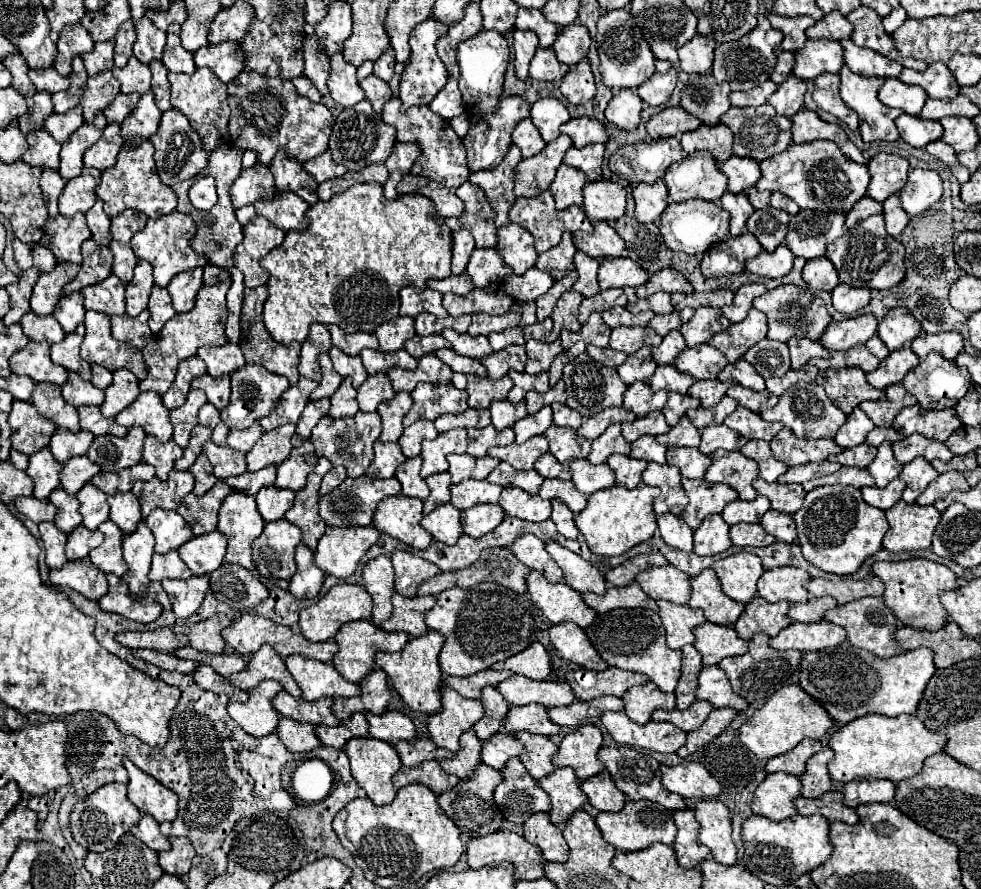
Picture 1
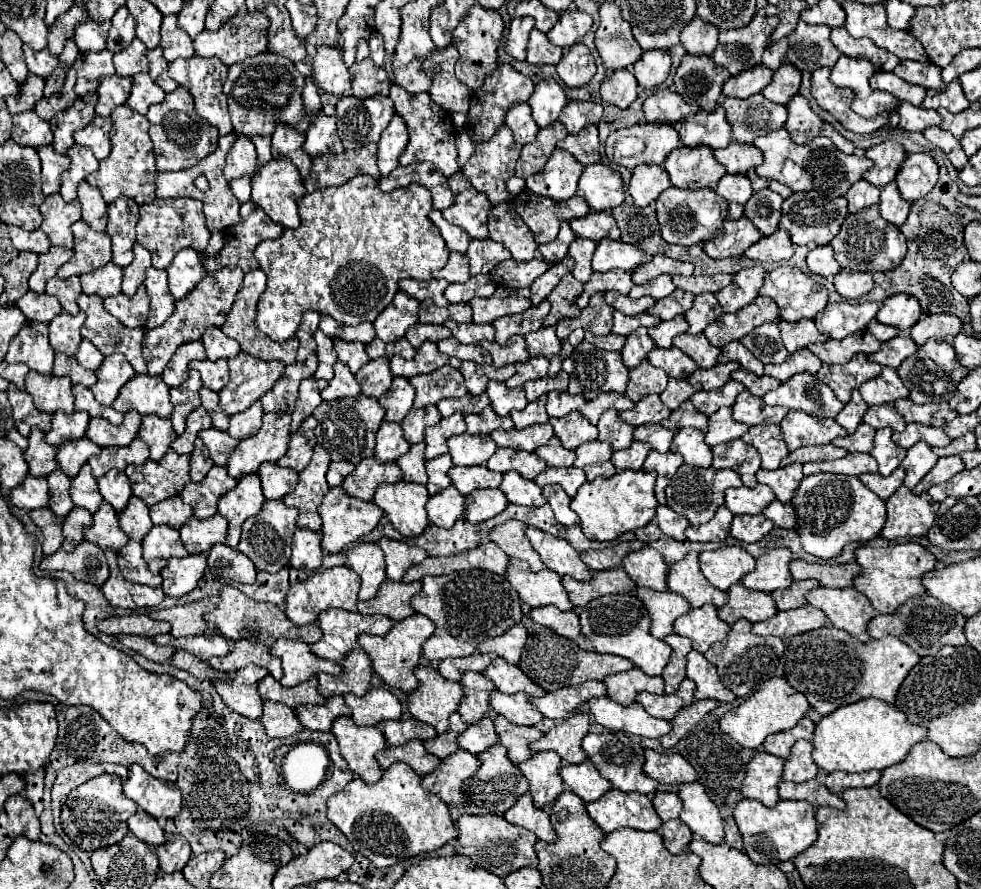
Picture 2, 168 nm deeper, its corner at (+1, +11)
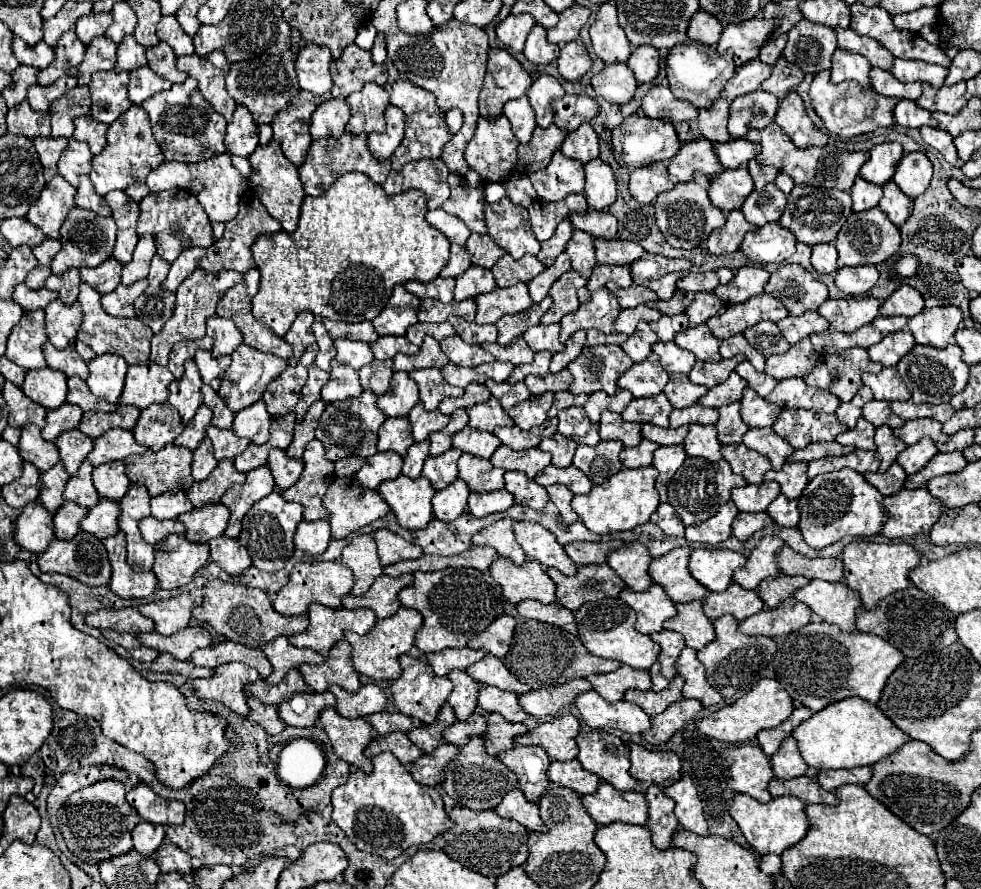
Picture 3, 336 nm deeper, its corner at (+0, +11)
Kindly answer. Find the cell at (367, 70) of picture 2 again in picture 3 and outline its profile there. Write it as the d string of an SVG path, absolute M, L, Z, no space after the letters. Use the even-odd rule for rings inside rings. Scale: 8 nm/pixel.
M350 44L344 54L332 62L332 76L334 84L340 88L342 96L350 96L358 92L364 84L376 82L378 86L386 86L388 74L384 64L374 64L368 50Z

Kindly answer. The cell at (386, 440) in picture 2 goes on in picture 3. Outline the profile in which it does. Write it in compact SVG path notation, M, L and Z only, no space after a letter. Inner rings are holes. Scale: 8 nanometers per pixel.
M386 418L386 424L380 428L378 434L378 452L392 450L404 458L408 446L412 444L414 440L410 436L408 418Z

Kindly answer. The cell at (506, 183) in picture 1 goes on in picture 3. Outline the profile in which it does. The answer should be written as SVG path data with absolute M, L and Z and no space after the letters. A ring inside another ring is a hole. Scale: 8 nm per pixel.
M504 116L496 120L478 120L478 128L468 142L464 158L474 168L482 182L504 182L516 168L518 140L512 136L510 124Z

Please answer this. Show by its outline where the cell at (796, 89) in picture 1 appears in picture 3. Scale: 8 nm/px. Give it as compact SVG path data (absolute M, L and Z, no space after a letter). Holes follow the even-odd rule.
M780 58L776 62L776 66L772 68L772 76L762 84L762 90L774 94L778 100L782 100L788 92L796 90L796 86L802 82L804 74L800 72L800 68L796 68L794 64L788 64L784 58Z

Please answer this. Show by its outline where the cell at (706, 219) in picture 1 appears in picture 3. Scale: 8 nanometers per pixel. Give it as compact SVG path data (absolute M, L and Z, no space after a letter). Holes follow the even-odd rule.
M694 176L690 182L676 184L672 190L656 198L656 204L654 204L656 224L670 246L686 248L686 250L696 248L710 236L712 230L718 230L724 226L726 218L716 206L712 206L708 198L708 188L710 188L710 180L706 176Z

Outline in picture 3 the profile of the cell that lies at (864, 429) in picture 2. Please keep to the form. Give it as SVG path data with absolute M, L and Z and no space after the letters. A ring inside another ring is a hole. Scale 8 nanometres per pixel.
M860 418L858 424L856 424L856 428L840 434L840 436L836 438L836 442L840 442L840 444L850 444L850 446L862 448L862 450L876 450L874 430L876 430L876 428L874 428L870 422L866 422L864 418Z

